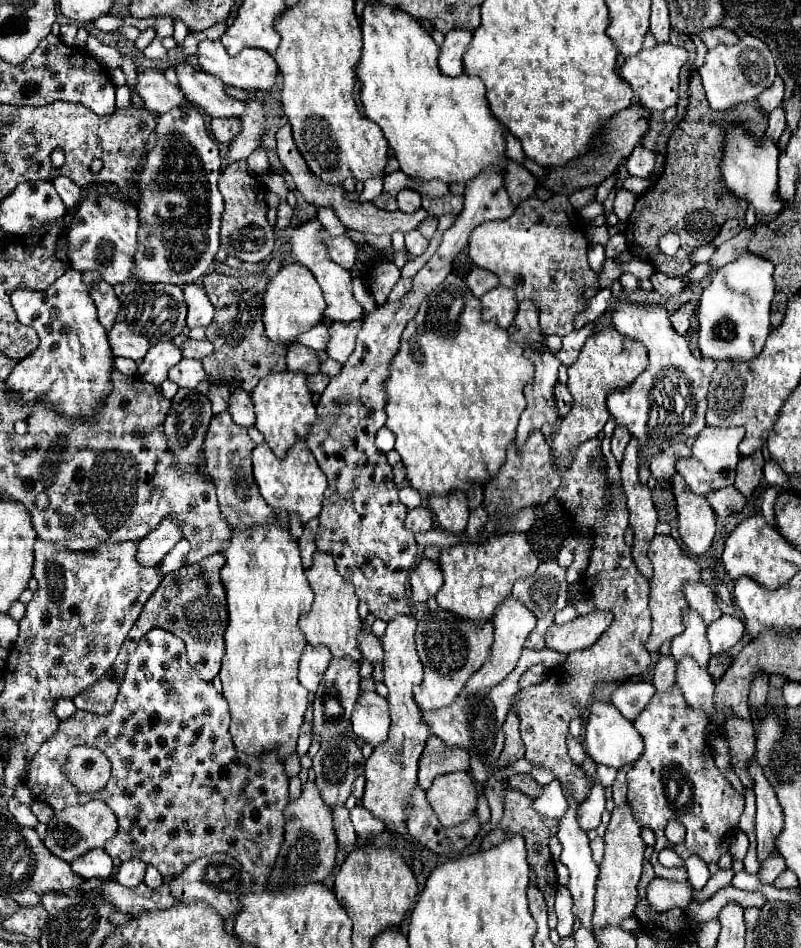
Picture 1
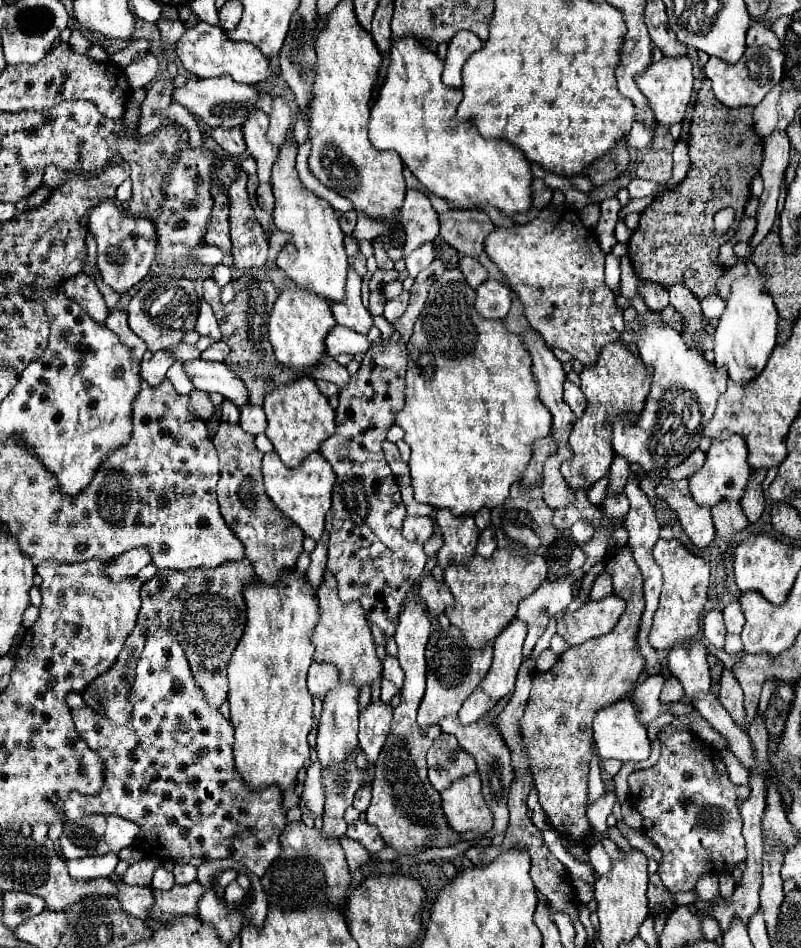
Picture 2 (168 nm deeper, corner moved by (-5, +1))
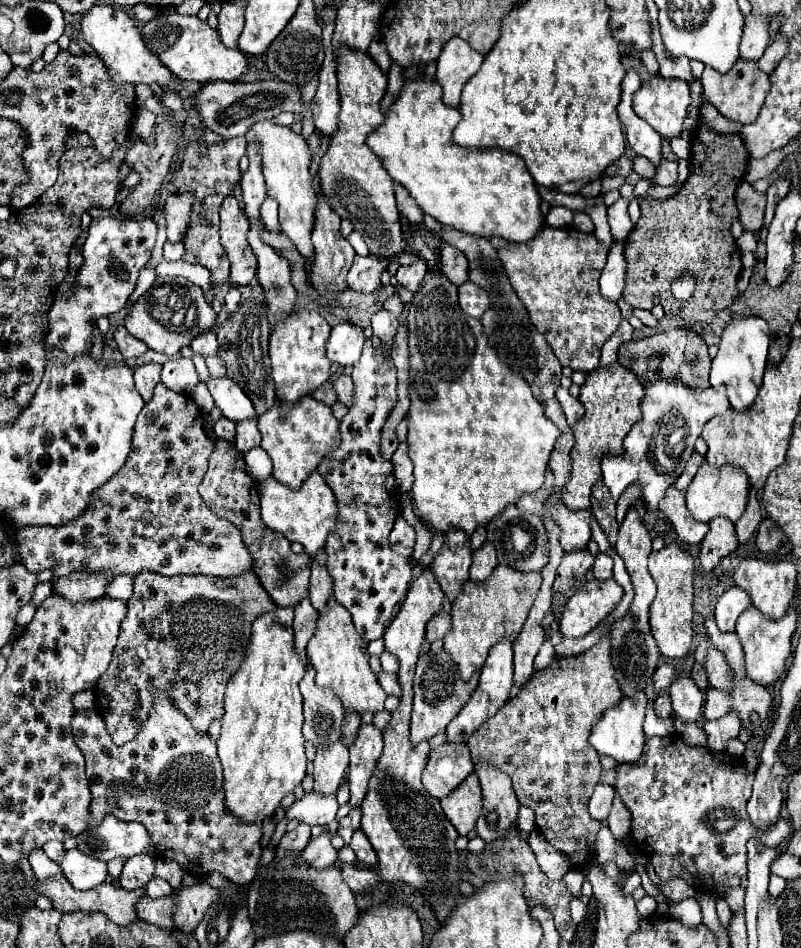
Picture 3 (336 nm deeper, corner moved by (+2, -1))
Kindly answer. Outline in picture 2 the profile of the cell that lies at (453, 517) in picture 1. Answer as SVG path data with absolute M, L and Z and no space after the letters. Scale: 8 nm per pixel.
M436 510L434 518L444 536L444 546L438 552L438 564L446 568L456 562L468 562L468 558L474 556L478 540L474 518L468 514L452 516L450 510Z

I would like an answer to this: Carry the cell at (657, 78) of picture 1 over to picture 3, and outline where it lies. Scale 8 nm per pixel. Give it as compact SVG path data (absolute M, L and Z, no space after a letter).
M657 76L653 82L639 88L633 100L633 110L663 138L671 140L681 134L689 104L689 84Z

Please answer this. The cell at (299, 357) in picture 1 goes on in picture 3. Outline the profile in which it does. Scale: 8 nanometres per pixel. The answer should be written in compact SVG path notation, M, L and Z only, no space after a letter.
M339 376L333 380L333 386L337 390L337 398L345 404L345 406L351 406L353 404L353 394L355 394L355 386L353 386L353 380L351 376Z

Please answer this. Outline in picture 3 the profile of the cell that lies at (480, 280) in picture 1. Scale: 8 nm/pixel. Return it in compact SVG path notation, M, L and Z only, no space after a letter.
M443 242L439 250L439 262L443 274L455 284L463 284L467 280L467 258L463 252L459 252L455 246Z

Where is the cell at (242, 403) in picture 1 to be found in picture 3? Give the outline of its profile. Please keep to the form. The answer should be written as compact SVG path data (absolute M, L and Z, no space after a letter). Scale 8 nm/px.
M243 420L241 424L237 424L237 434L235 434L235 446L241 452L247 452L255 446L259 446L261 442L261 434L257 428L257 420Z

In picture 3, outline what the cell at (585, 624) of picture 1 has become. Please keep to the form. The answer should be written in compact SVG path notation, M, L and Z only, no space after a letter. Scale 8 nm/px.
M591 580L587 582L585 590L577 592L565 604L559 630L563 636L581 638L591 632L621 600L623 588L609 580Z

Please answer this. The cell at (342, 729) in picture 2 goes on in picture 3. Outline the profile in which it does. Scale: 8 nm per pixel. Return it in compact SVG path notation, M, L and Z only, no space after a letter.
M337 740L337 744L331 744L329 748L317 752L313 764L313 790L323 796L335 794L349 766L349 750L345 748L345 744L341 744L341 740Z

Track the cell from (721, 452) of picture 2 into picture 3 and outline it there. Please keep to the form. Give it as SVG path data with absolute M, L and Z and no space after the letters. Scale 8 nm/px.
M705 462L687 488L687 508L697 522L709 522L717 516L723 516L735 524L745 512L747 500L749 500L749 478L745 476L745 472L737 468L723 468L721 472L717 472L711 464Z

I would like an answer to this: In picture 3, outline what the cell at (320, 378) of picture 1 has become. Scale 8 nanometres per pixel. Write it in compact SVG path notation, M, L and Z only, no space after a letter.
M329 380L325 386L319 388L319 392L313 392L313 398L319 400L319 402L325 402L327 406L333 406L337 402L337 394L335 394L335 388L331 385Z

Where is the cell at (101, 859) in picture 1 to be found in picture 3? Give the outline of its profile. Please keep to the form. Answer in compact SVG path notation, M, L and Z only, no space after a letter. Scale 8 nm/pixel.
M67 850L65 860L61 860L59 866L63 868L63 876L77 890L91 890L107 878L107 864L85 856L81 850Z

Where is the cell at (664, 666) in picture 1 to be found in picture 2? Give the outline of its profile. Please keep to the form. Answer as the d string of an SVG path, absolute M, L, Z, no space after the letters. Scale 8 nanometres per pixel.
M668 676L666 682L664 682L664 688L662 688L662 694L660 694L660 700L664 704L672 704L672 702L680 702L684 696L684 690L680 686L680 680L676 676Z

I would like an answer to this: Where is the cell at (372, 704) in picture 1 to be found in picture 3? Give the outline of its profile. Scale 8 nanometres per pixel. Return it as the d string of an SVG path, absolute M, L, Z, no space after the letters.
M373 724L361 726L353 748L349 748L351 762L349 762L349 770L347 770L347 782L349 782L349 790L351 790L351 798L349 798L351 808L361 806L361 802L367 794L369 778L381 756L381 750L383 750L381 732Z

